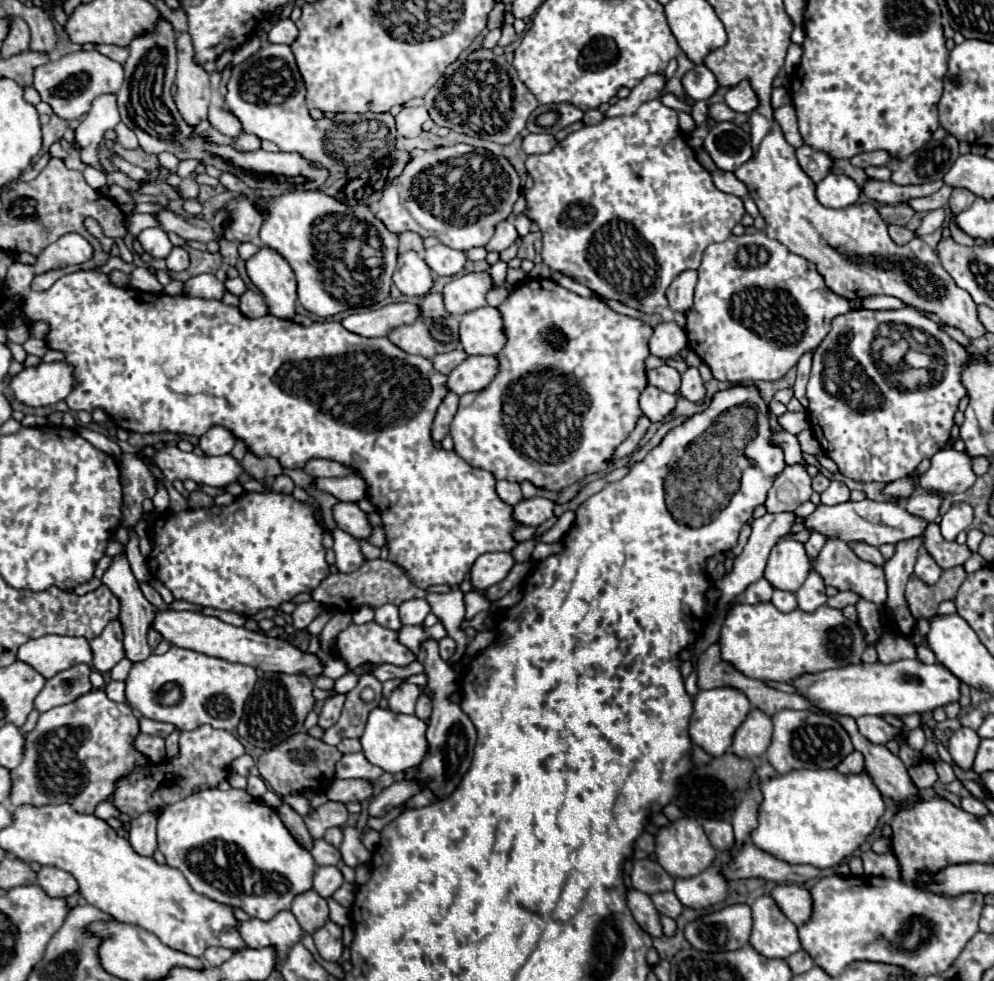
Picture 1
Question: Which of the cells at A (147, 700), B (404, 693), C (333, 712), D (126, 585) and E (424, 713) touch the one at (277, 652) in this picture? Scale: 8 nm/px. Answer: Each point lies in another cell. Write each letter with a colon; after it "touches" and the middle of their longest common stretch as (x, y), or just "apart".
A: touches (213, 656)
B: apart
C: apart
D: touches (152, 619)
E: apart

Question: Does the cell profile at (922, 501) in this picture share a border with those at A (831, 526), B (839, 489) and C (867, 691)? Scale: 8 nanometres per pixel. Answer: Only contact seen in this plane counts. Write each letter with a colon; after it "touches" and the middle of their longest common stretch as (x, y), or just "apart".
A: touches (913, 514)
B: apart
C: apart

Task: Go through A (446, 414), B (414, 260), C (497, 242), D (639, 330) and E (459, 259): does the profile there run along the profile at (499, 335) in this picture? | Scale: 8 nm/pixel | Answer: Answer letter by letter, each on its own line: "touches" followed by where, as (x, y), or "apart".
A: apart
B: apart
C: apart
D: touches (503, 329)
E: apart

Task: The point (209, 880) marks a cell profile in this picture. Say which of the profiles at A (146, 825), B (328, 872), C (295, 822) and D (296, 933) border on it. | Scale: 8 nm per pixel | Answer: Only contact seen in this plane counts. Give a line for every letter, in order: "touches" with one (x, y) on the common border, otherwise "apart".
A: touches (156, 833)
B: touches (313, 877)
C: touches (291, 833)
D: touches (272, 917)

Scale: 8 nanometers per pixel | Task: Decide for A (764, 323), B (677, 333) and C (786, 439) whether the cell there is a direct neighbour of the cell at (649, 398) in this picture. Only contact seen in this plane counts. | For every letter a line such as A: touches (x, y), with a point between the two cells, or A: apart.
A: apart
B: apart
C: apart

